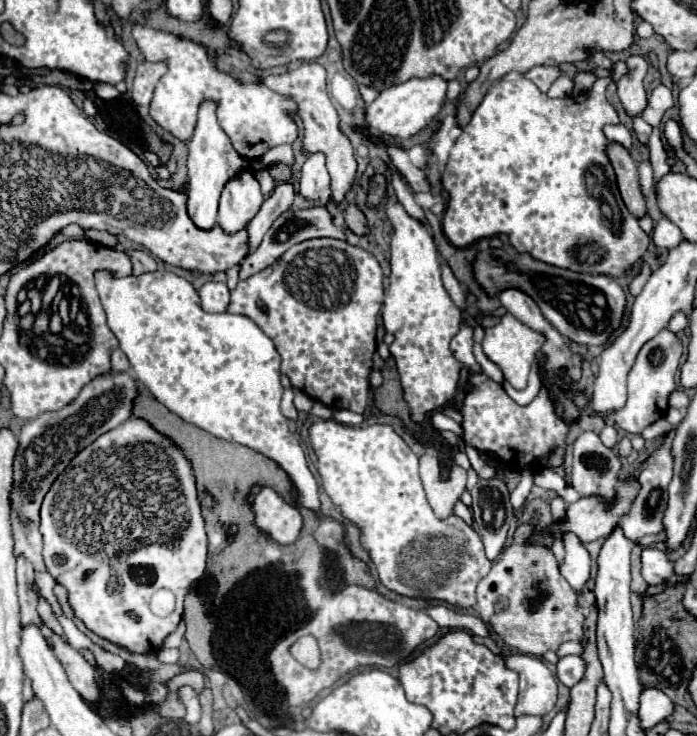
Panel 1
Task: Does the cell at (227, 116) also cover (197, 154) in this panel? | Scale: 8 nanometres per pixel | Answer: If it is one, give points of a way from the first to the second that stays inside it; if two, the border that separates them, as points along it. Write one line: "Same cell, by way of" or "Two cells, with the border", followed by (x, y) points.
Two cells, with the border (187, 144), (190, 144), (196, 130), (200, 105), (204, 101), (213, 101), (220, 127), (231, 138), (231, 144), (234, 146), (235, 152), (241, 156)

